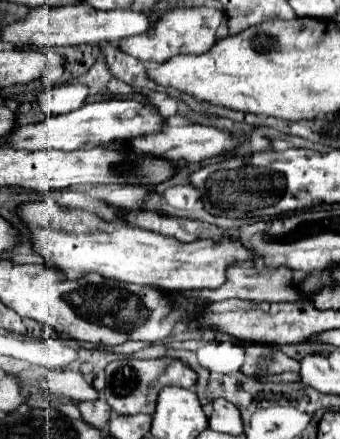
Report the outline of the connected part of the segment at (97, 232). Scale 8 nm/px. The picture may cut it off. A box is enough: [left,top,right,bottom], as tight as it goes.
[18,200,262,292]

